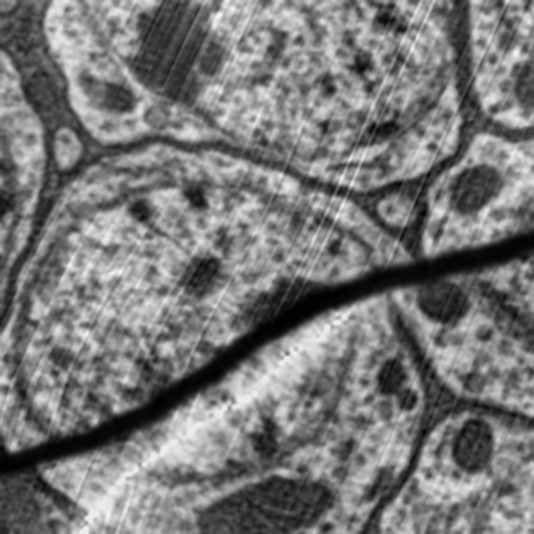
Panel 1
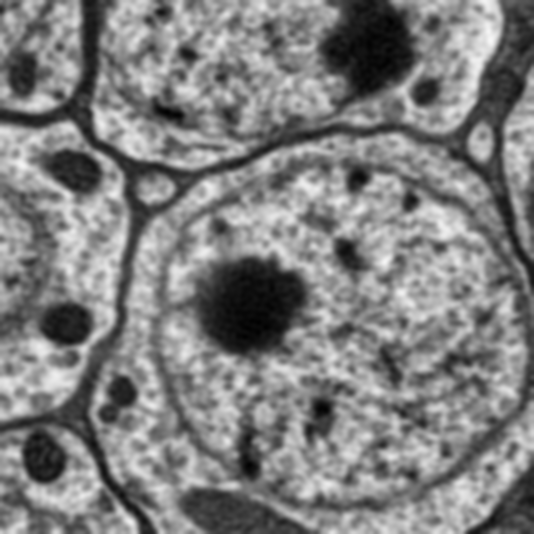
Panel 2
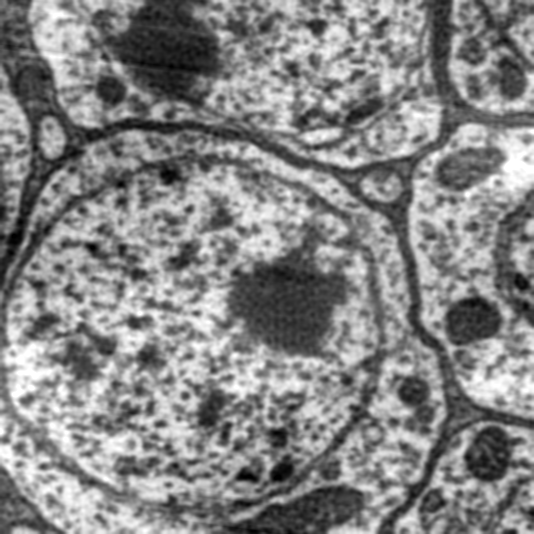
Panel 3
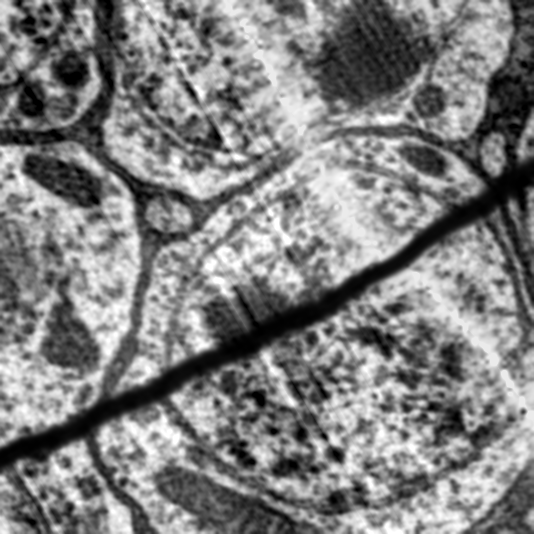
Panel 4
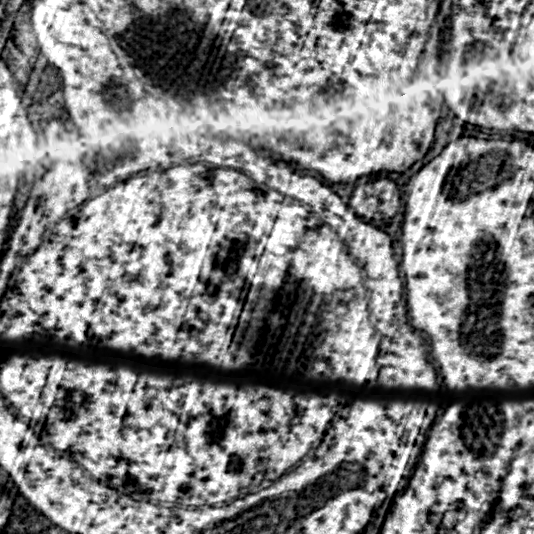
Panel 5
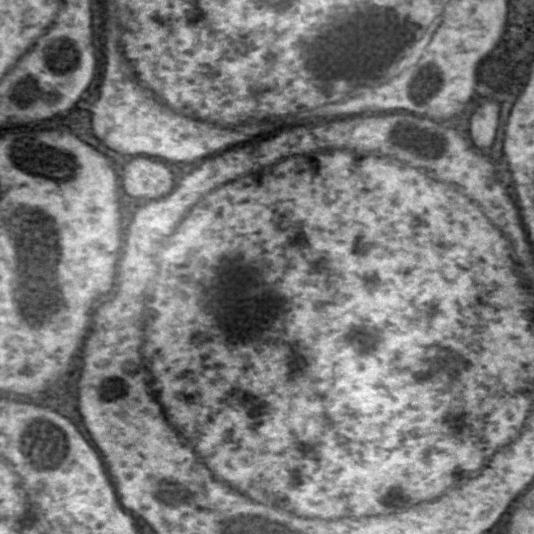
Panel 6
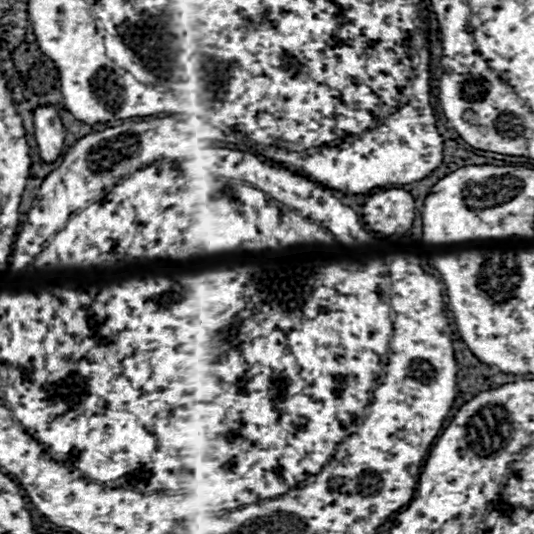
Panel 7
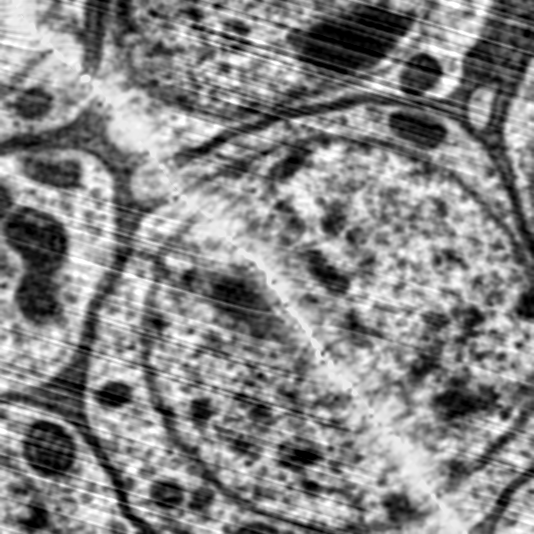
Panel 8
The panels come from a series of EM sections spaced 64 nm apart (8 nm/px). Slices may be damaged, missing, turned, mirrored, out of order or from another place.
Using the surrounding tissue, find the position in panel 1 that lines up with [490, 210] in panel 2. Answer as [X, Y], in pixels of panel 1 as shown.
[56, 211]

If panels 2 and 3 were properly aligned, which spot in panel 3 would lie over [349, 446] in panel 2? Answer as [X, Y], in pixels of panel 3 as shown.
[184, 446]

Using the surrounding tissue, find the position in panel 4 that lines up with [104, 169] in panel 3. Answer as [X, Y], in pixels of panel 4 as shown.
[438, 185]

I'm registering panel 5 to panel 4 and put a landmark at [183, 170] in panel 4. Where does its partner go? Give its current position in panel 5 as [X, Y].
[359, 156]

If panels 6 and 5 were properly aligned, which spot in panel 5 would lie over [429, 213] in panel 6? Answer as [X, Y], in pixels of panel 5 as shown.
[95, 234]

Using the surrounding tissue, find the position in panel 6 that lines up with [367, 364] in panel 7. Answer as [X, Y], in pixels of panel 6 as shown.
[165, 384]

